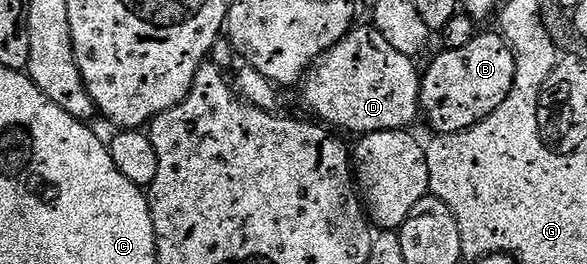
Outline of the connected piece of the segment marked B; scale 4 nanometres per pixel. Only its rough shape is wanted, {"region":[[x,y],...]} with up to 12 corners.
{"region":[[499,31],[444,52],[423,73],[436,134],[494,114],[514,86]]}

